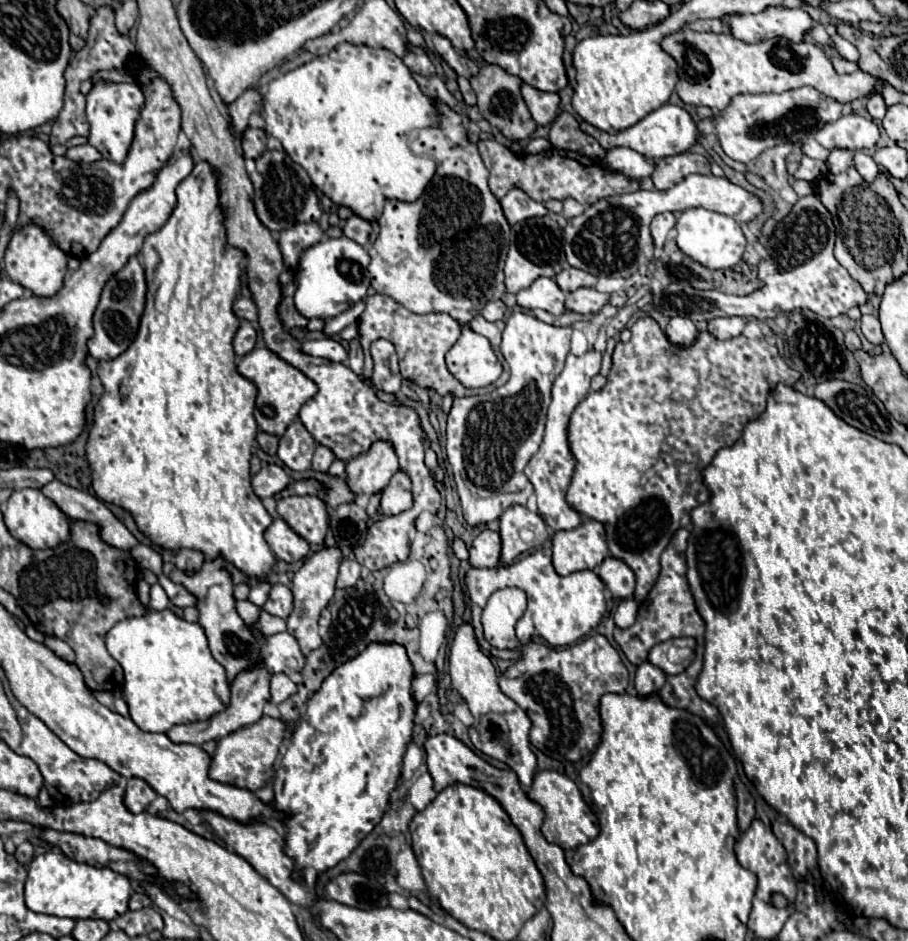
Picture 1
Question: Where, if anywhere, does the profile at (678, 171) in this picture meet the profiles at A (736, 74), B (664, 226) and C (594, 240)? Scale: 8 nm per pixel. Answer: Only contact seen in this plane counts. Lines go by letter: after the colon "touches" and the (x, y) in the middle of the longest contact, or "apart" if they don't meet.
A: apart
B: apart
C: touches (682, 178)

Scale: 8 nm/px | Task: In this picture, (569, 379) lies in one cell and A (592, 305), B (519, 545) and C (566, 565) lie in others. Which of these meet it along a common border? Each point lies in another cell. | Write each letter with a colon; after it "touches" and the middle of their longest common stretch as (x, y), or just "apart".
A: apart
B: touches (542, 519)
C: touches (570, 529)

